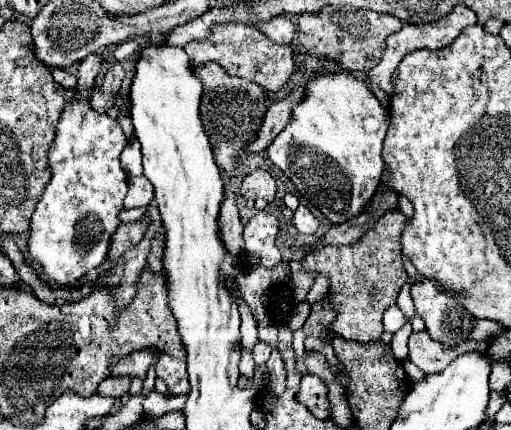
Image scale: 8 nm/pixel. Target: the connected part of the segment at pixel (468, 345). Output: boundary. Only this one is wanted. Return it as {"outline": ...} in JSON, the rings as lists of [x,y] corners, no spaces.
{"outline":[[[426,331],[422,333],[412,333],[408,339],[408,359],[420,367],[420,369],[428,369],[428,373],[436,373],[440,369],[444,369],[452,359],[471,352],[485,352],[488,348],[486,342],[476,342],[472,340],[462,341],[456,349],[448,349],[440,343],[434,343],[434,339],[430,339],[430,335]]]}

